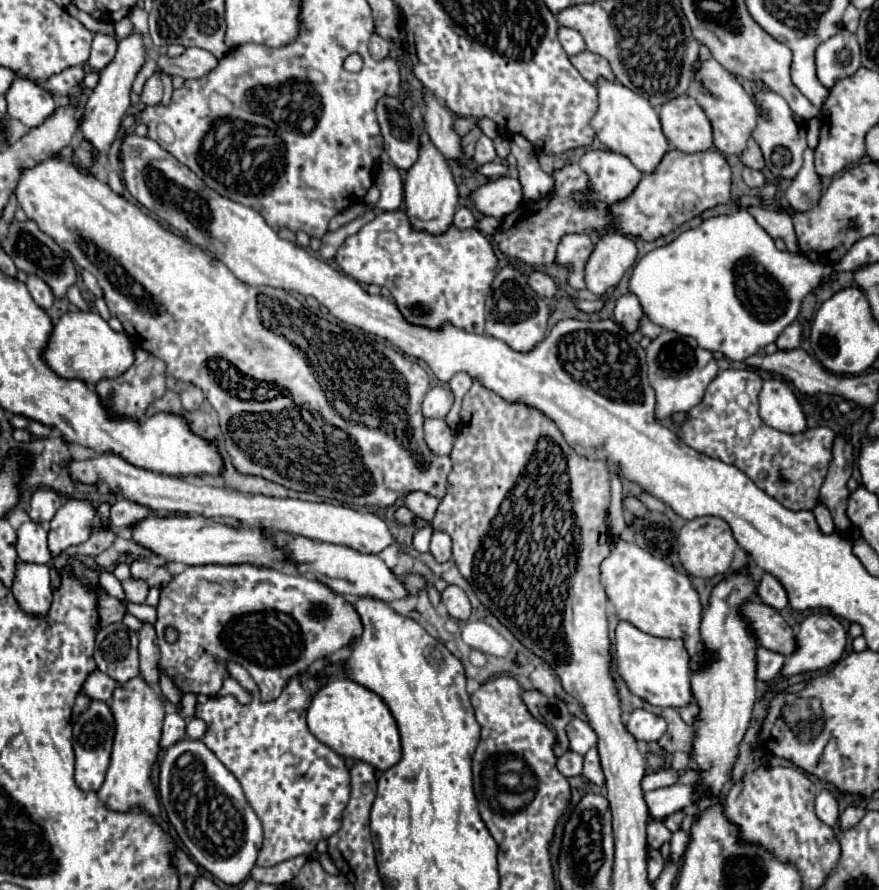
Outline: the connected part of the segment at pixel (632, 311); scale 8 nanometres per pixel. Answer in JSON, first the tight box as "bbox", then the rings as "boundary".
{"bbox":[615,295,643,333],"boundary":[[[625,295],[617,301],[615,305],[615,321],[625,327],[625,331],[635,333],[641,327],[641,319],[643,319],[643,309],[639,305],[639,299],[635,295]]]}

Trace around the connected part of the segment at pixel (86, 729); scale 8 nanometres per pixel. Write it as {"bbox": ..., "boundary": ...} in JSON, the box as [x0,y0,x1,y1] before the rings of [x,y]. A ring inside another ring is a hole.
{"bbox":[73,701,115,791],"boundary":[[[91,701],[91,707],[73,723],[73,751],[75,751],[75,783],[83,791],[99,791],[105,771],[109,767],[115,723],[107,703]]]}

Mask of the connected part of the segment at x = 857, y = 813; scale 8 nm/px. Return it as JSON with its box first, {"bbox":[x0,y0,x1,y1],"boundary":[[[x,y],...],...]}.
{"bbox":[839,807,863,831],"boundary":[[[847,807],[843,811],[843,815],[839,817],[839,829],[845,831],[845,829],[855,827],[861,821],[861,817],[863,817],[863,809],[861,807]]]}

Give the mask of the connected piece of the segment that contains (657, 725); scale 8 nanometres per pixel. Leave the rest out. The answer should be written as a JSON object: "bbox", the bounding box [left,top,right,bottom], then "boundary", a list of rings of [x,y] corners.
{"bbox":[625,709,667,741],"boundary":[[[637,709],[629,715],[625,729],[637,739],[637,741],[659,741],[661,735],[667,731],[667,723],[663,717],[653,715],[649,711]]]}

